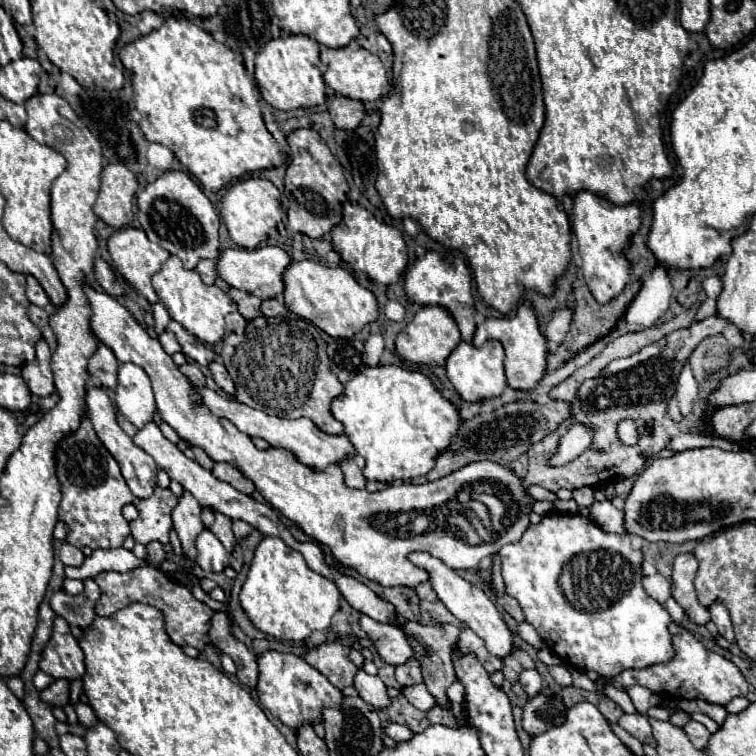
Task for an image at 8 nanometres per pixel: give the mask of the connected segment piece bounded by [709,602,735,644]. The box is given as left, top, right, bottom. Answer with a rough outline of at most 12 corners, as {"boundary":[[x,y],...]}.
{"boundary":[[721,602],[709,608],[719,634],[735,644],[733,624]]}

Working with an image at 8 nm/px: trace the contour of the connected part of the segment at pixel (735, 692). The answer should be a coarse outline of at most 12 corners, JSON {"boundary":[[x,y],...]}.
{"boundary":[[673,622],[675,656],[643,670],[601,678],[641,684],[675,698],[727,706],[747,696],[731,660],[709,652]]}

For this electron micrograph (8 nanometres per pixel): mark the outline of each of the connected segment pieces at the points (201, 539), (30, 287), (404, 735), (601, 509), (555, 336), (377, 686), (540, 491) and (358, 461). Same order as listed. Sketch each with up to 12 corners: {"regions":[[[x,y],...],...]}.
{"regions":[[[211,530],[197,540],[197,564],[223,572],[229,554]],[[31,274],[27,276],[27,298],[39,308],[51,304],[45,290]],[[389,724],[383,732],[395,742],[405,742],[413,732],[401,724]],[[593,502],[591,520],[605,532],[627,534],[623,510]],[[571,308],[555,310],[543,330],[549,352],[563,342]],[[359,670],[353,684],[375,710],[389,706],[379,676]],[[529,486],[529,494],[535,500],[555,502],[557,494],[547,488]],[[349,454],[339,462],[349,488],[365,488],[365,460]]]}

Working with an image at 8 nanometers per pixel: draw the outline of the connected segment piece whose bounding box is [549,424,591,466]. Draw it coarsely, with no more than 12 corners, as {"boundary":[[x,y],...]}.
{"boundary":[[575,426],[561,438],[553,466],[575,460],[591,444],[589,428]]}

